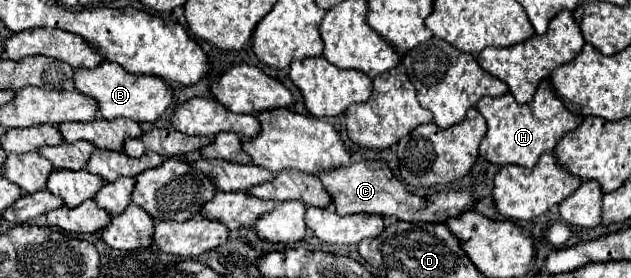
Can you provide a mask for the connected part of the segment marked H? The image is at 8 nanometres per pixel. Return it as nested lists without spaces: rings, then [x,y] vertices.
[[[548,80],[540,82],[534,100],[530,104],[518,104],[512,94],[502,94],[496,98],[482,98],[476,108],[488,122],[488,132],[482,138],[480,144],[480,156],[484,156],[492,164],[516,164],[524,168],[532,168],[538,158],[544,152],[550,152],[556,148],[558,140],[568,132],[574,130],[582,118],[574,112],[570,112],[558,94],[554,94],[554,88]]]

